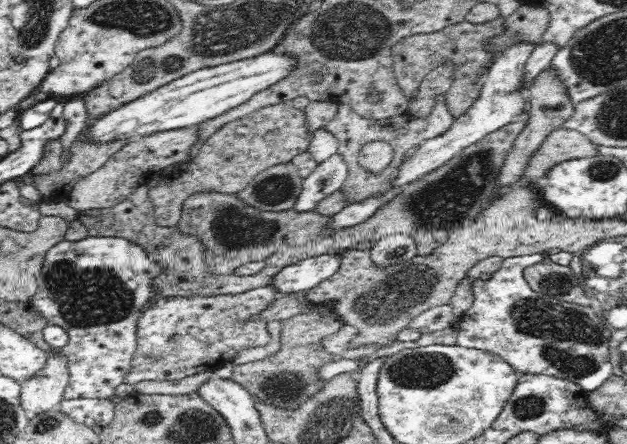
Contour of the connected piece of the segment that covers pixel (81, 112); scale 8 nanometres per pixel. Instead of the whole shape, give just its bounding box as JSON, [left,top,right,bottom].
[61,94,87,164]

